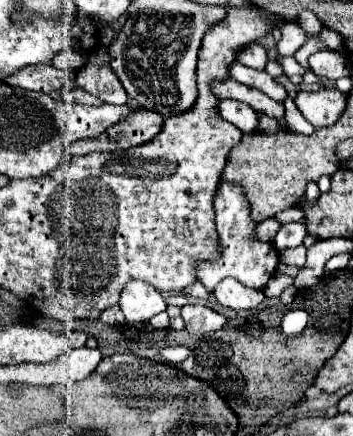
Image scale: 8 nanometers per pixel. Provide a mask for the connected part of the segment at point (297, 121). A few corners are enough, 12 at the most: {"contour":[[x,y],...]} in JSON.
{"contour":[[290,98],[284,100],[286,124],[304,136],[314,136],[316,128],[296,112]]}

